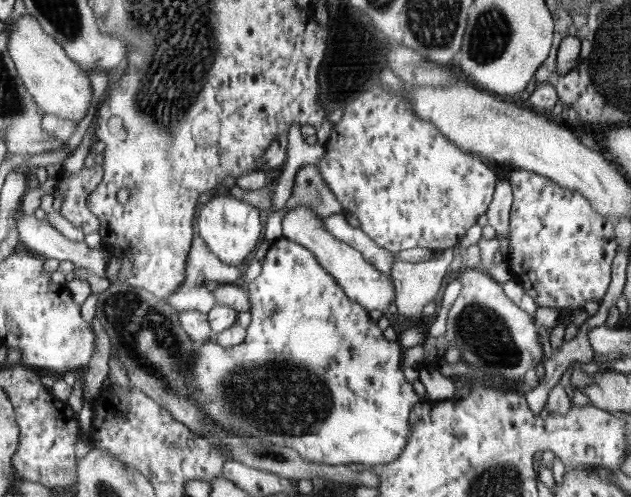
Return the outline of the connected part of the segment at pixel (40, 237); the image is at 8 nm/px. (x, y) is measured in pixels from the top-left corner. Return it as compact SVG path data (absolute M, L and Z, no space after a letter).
M19 214L18 231L21 236L21 247L33 252L34 256L40 256L45 259L54 259L60 262L70 261L76 268L86 269L88 272L94 272L96 276L104 277L106 266L110 262L109 252L107 249L92 250L86 243L72 242L66 239L58 230L55 230L47 220L39 220L35 215Z

